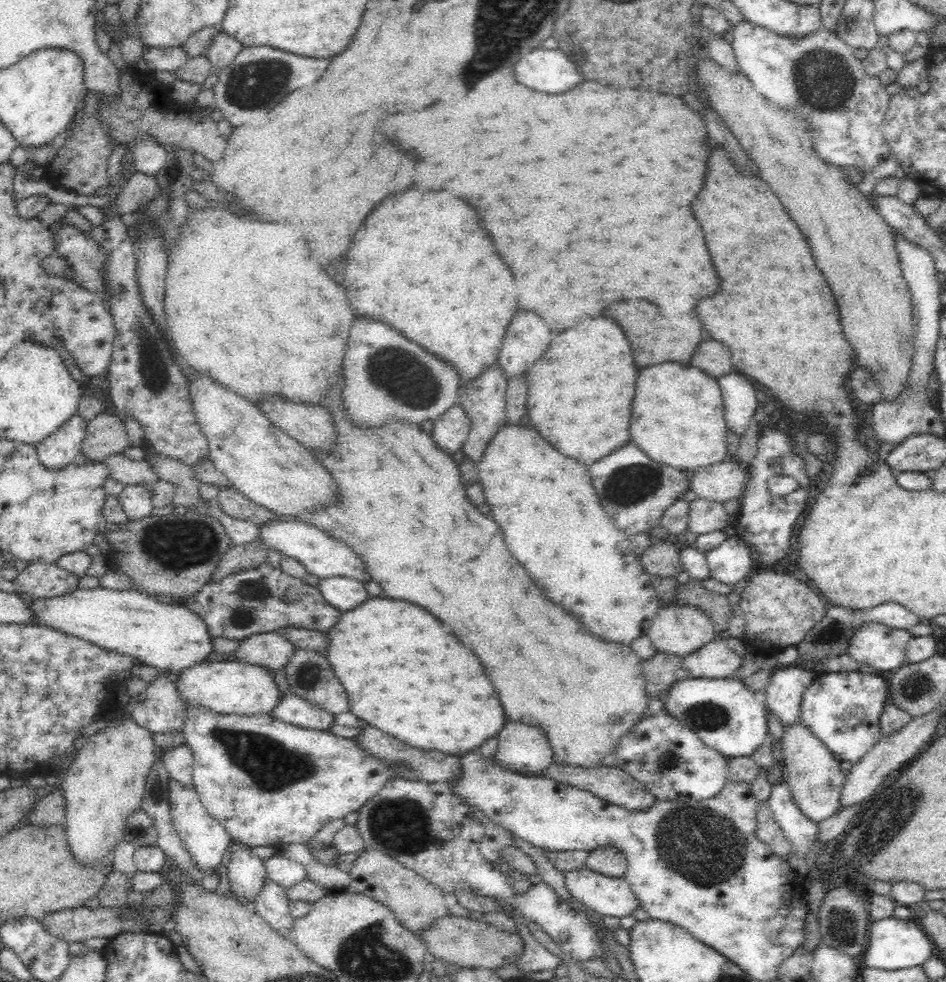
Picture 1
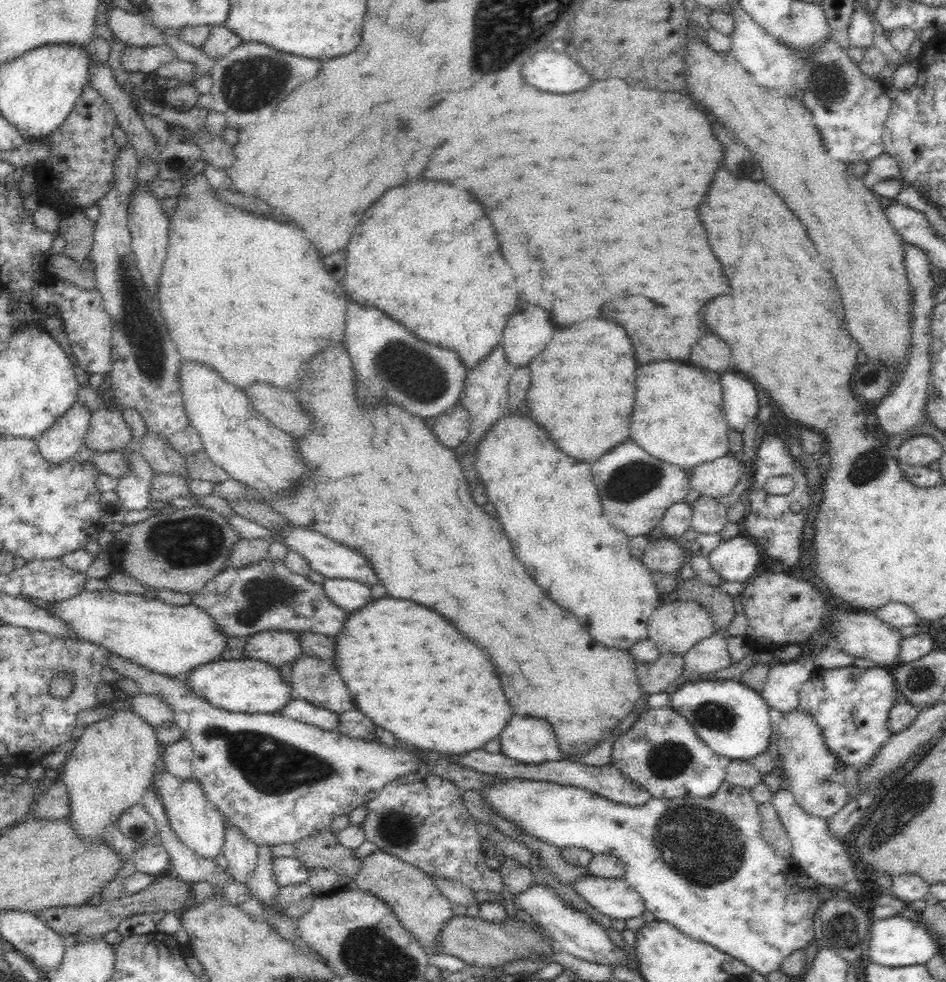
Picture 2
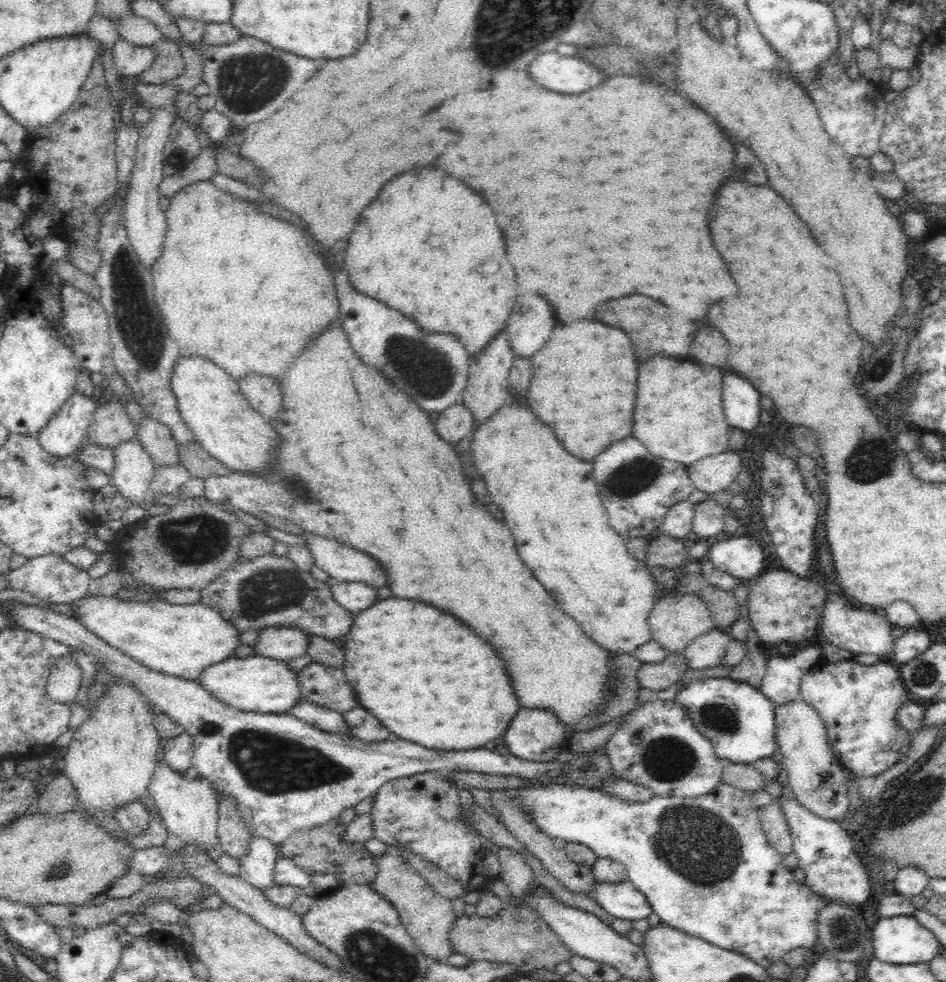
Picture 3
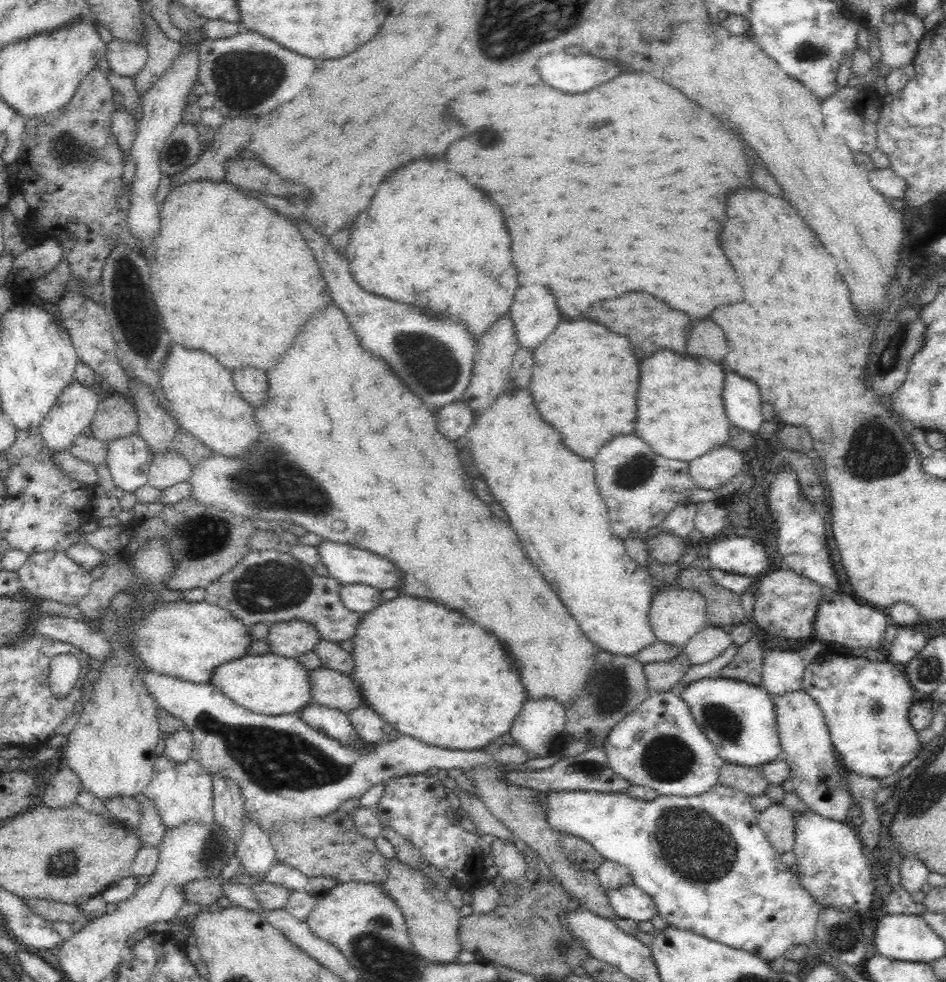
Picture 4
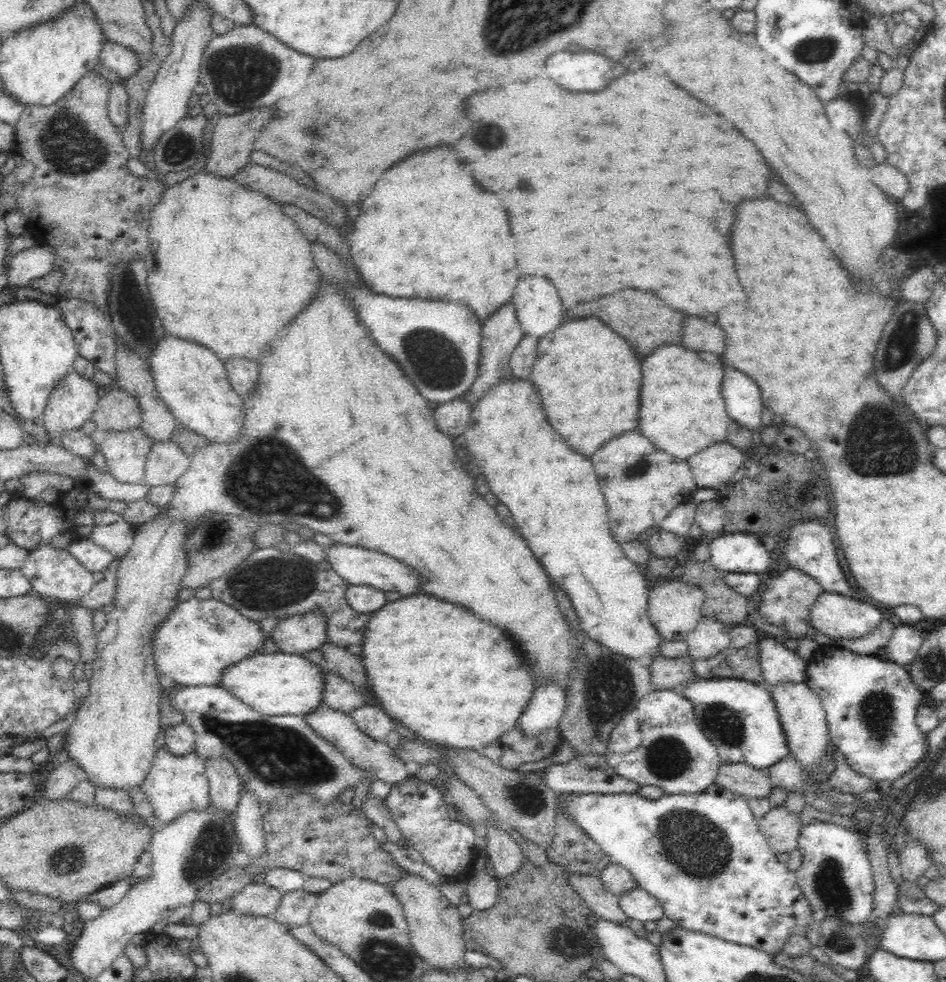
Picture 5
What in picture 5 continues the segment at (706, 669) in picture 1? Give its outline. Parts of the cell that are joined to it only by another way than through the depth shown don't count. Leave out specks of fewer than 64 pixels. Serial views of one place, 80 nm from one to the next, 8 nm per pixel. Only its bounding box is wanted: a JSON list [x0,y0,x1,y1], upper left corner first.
[685,617,730,660]

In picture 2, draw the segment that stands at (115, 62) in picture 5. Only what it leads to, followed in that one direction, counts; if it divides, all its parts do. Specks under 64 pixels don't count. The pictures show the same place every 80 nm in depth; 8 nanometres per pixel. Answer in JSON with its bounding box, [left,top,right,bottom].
[121,44,177,74]

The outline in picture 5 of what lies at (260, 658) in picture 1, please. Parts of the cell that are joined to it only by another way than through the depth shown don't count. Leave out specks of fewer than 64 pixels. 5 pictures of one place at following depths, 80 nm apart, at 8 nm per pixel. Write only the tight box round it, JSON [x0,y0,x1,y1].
[270,613,326,654]

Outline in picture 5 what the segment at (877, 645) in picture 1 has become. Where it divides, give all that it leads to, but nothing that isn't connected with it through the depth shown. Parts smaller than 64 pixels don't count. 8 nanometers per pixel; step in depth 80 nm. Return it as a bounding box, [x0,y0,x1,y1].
[809,592,884,640]

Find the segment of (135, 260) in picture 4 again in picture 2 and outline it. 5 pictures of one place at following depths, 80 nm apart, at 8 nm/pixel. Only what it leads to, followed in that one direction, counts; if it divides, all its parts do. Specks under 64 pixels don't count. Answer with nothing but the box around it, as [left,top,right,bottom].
[90,143,205,458]

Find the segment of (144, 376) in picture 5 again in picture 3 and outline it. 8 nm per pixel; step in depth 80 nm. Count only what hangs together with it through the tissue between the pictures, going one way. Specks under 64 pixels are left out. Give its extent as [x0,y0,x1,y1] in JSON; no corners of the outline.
[135,416,181,468]

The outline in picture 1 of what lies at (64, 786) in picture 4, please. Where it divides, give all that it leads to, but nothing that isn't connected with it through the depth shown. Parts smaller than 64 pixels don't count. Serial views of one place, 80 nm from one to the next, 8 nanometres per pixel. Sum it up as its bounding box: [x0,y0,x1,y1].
[30,786,64,827]

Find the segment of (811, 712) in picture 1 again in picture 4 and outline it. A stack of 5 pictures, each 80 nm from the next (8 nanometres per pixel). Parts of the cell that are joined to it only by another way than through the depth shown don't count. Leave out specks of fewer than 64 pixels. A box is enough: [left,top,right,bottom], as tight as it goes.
[801,649,918,778]

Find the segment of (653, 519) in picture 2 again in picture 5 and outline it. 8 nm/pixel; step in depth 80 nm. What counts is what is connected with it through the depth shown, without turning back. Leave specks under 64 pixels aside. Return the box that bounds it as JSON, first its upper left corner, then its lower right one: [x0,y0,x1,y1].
[590,432,697,543]

